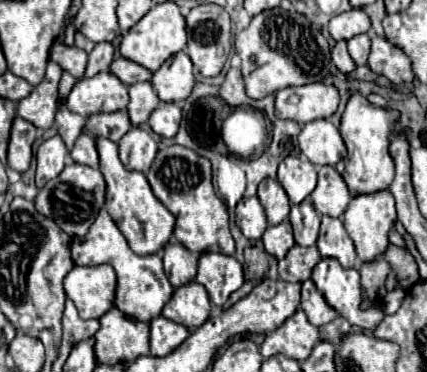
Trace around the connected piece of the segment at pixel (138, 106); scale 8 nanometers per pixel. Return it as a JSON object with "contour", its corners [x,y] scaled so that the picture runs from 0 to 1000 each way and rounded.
{"contour":[[[349,218],[335,223],[311,223],[302,234],[302,282],[297,282],[297,304],[307,320],[311,341],[326,341],[330,331],[340,331],[349,320],[349,309],[372,288],[372,261],[363,255],[358,234]]]}

